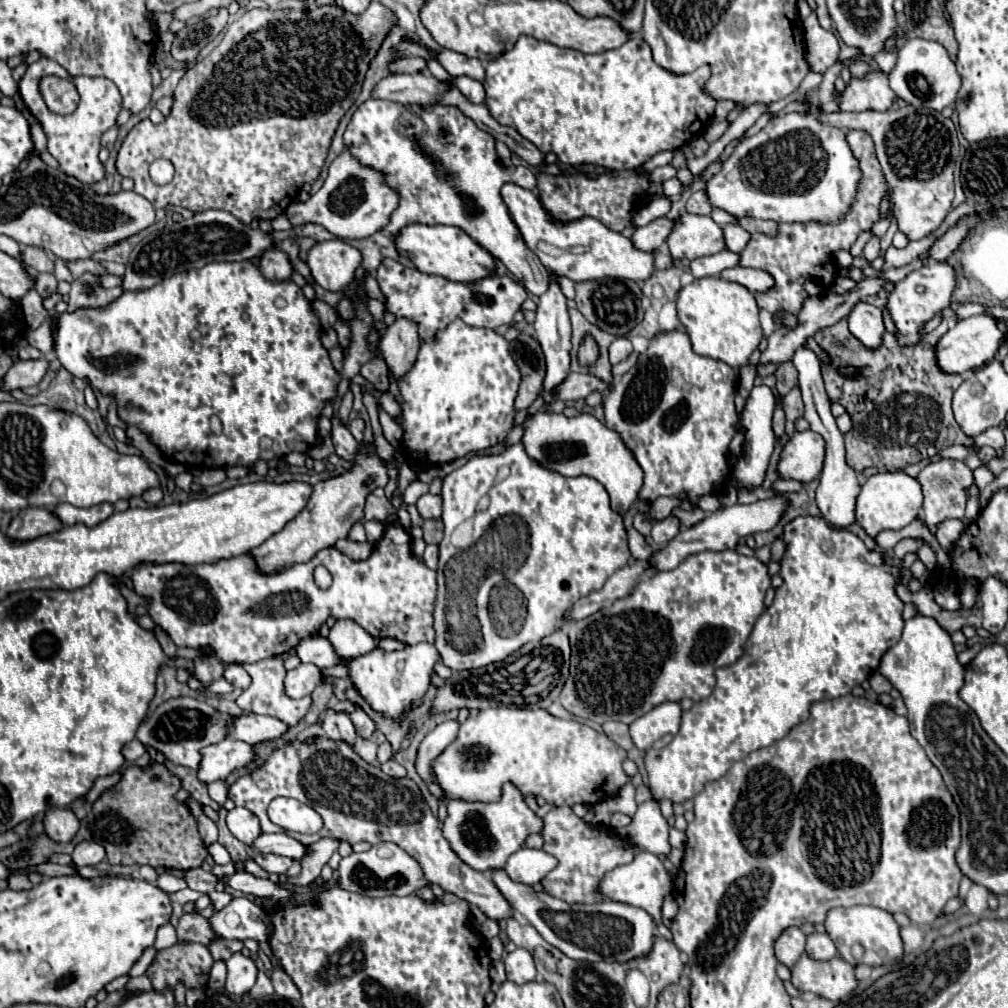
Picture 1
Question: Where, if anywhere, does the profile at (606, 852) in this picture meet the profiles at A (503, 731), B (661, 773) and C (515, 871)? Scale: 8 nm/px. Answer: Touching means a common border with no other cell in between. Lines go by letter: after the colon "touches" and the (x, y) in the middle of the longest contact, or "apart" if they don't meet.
A: touches (563, 805)
B: apart
C: touches (550, 869)

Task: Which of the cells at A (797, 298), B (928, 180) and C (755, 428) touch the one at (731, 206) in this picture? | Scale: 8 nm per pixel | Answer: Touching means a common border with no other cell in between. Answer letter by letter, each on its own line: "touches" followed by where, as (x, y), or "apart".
A: touches (853, 198)
B: touches (830, 125)
C: apart

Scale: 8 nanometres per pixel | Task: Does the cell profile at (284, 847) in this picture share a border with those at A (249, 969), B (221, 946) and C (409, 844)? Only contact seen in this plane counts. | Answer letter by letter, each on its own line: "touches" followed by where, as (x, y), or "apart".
A: apart
B: apart
C: touches (289, 835)

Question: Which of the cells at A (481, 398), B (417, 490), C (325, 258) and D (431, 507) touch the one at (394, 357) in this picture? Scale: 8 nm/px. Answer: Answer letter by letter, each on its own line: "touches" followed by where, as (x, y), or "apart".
A: touches (413, 362)
B: apart
C: apart
D: apart

